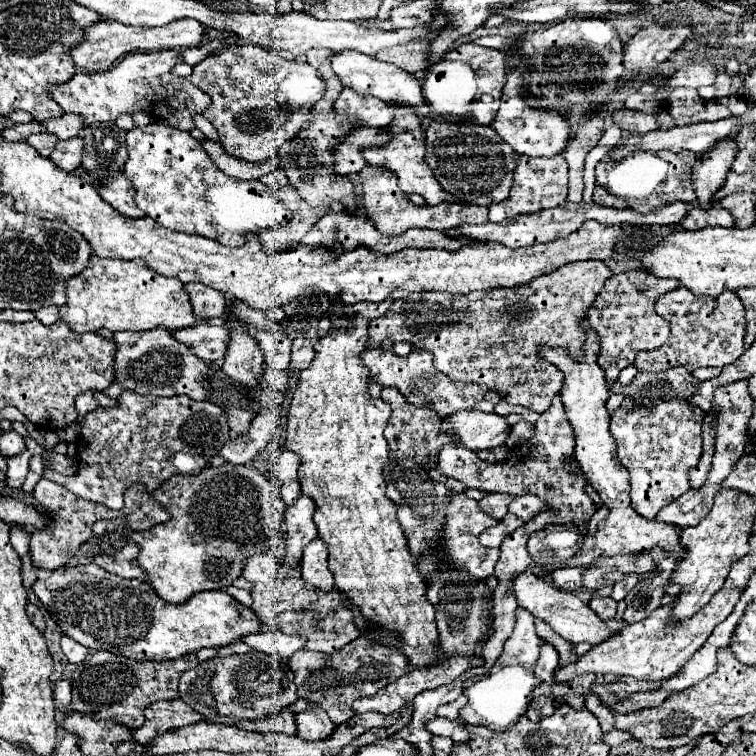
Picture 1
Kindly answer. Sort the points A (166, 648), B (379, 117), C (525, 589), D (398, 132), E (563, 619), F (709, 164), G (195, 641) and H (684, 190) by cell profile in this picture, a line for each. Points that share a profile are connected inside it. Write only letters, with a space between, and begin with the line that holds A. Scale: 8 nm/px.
A G
B
C E
D
F
H

